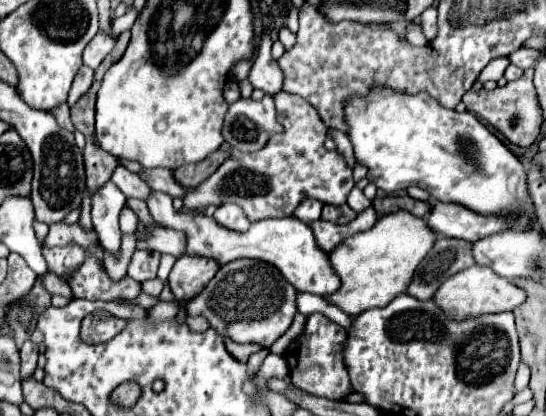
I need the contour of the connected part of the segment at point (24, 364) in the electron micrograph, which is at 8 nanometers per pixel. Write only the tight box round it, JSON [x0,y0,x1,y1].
[19,340,39,378]

